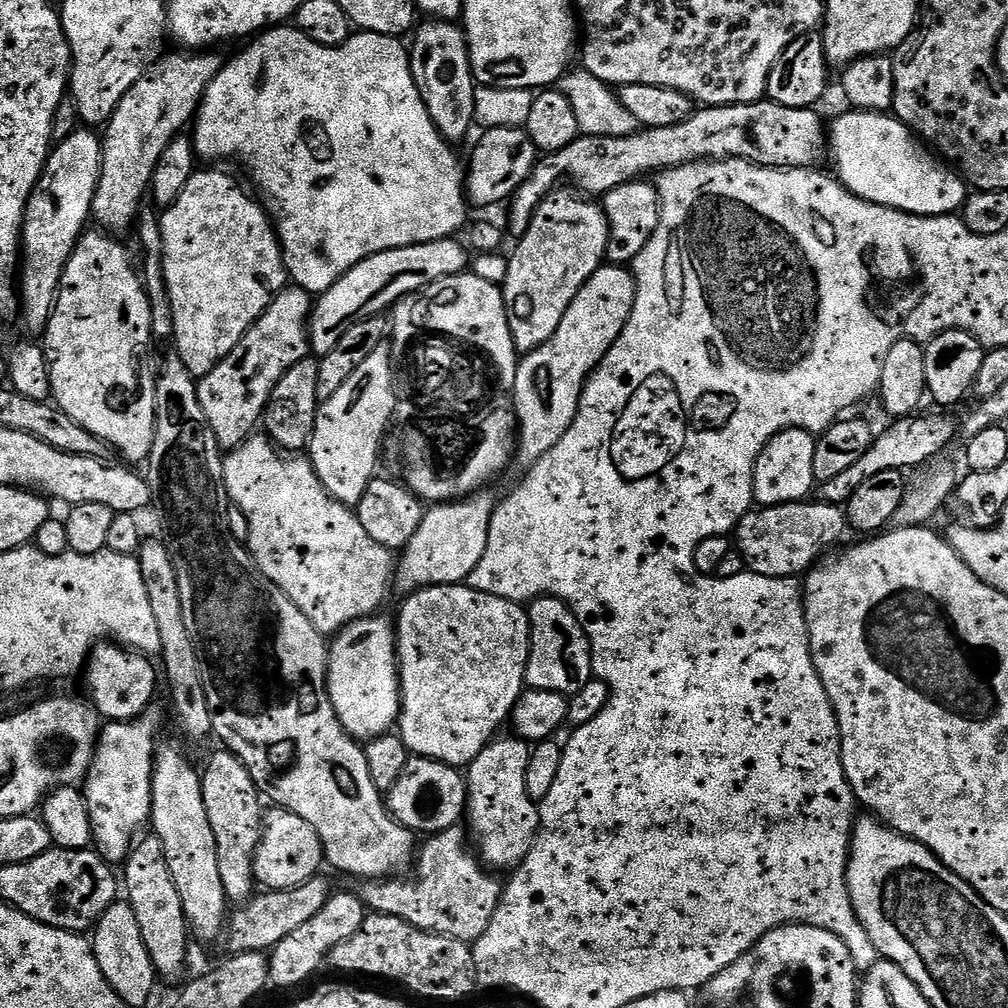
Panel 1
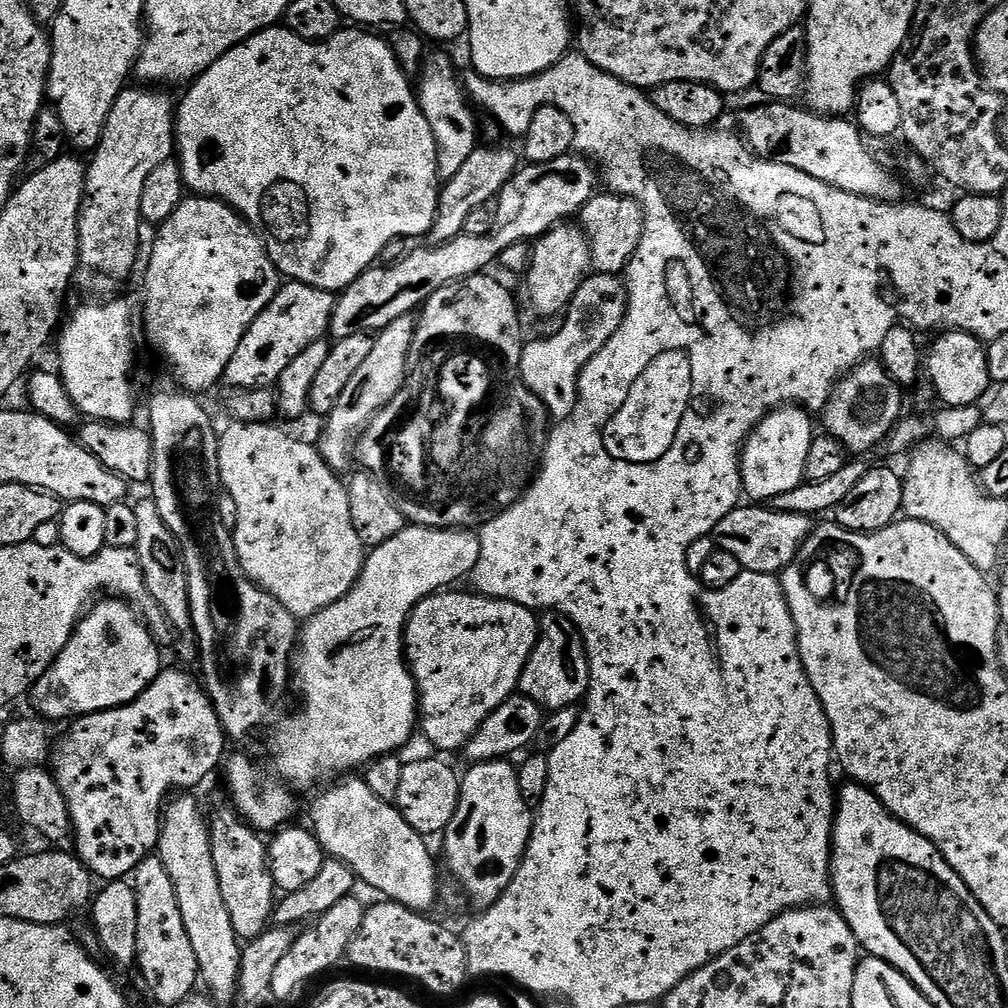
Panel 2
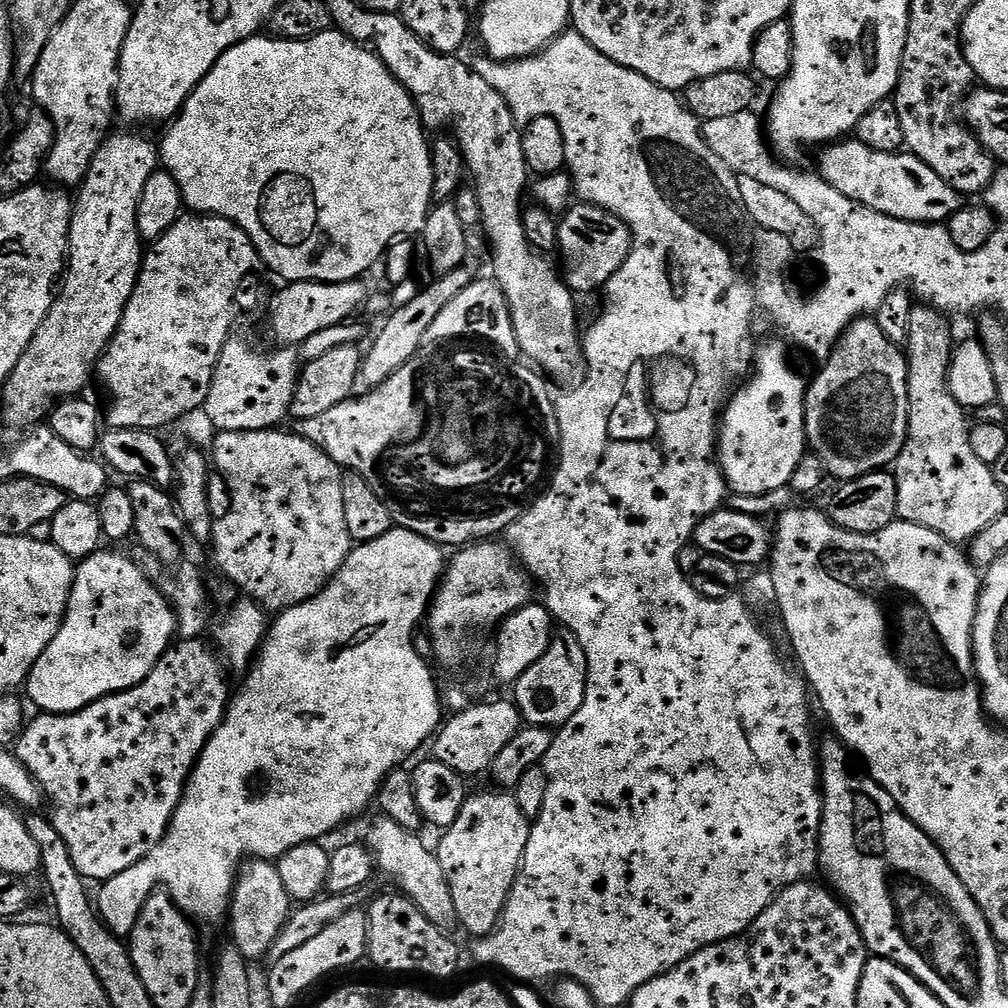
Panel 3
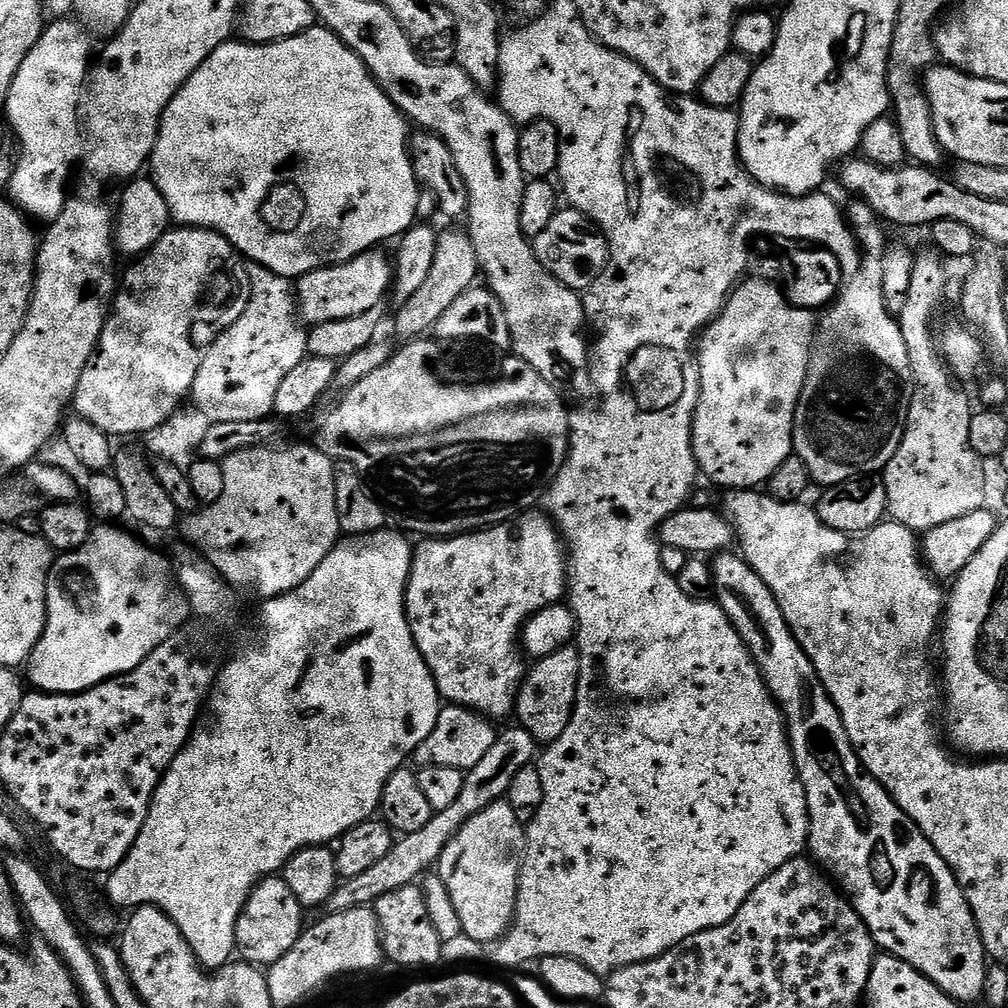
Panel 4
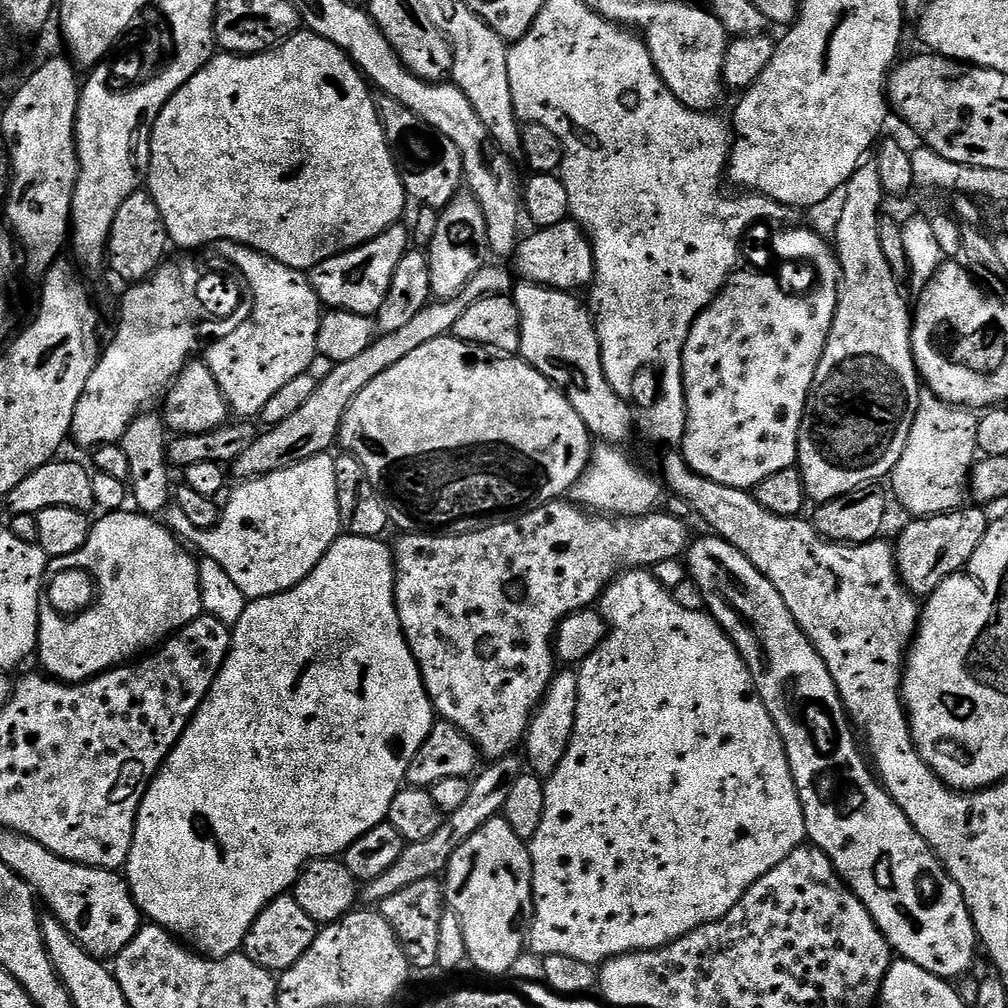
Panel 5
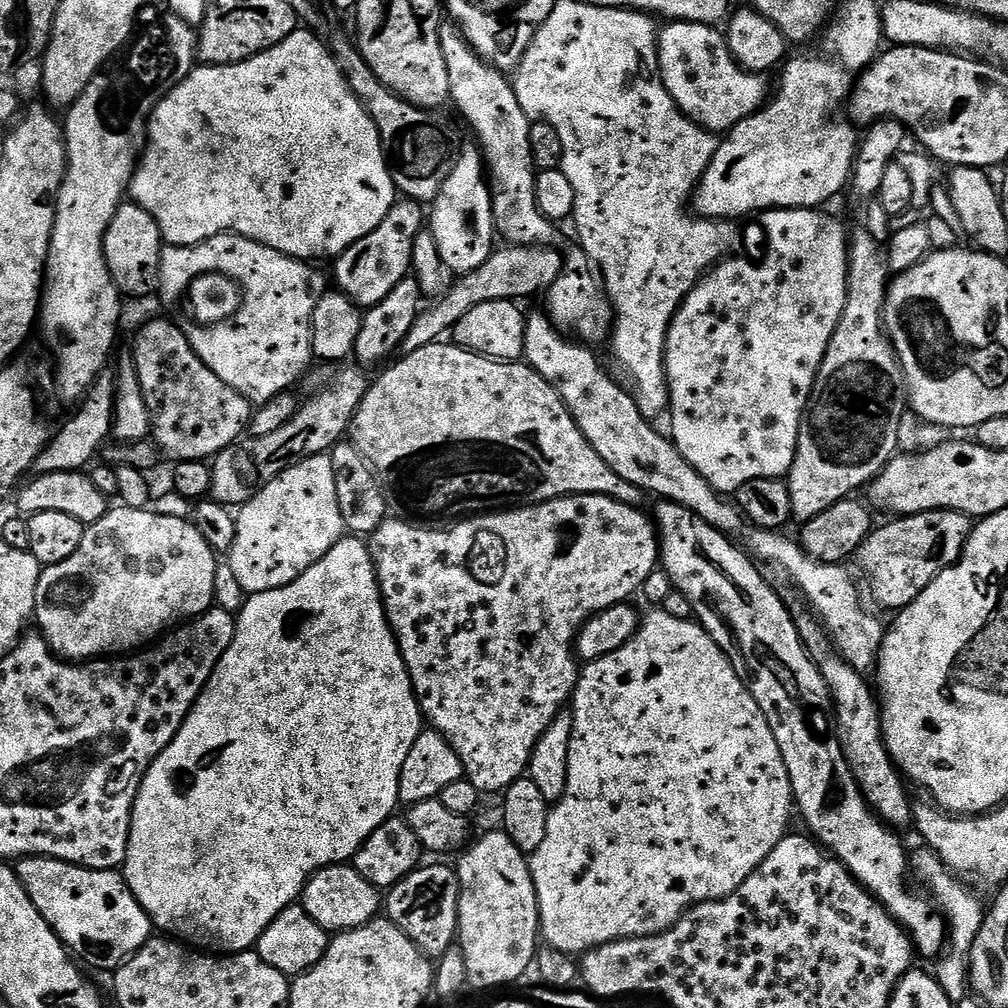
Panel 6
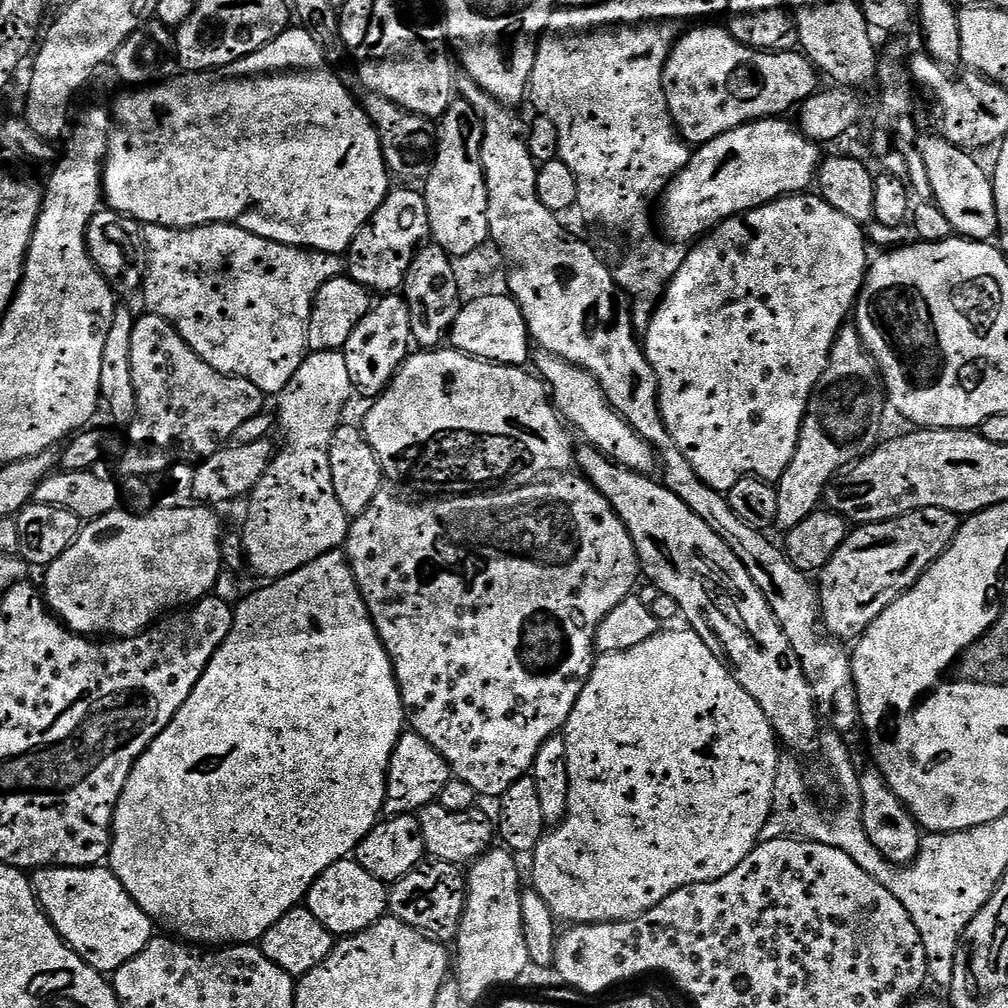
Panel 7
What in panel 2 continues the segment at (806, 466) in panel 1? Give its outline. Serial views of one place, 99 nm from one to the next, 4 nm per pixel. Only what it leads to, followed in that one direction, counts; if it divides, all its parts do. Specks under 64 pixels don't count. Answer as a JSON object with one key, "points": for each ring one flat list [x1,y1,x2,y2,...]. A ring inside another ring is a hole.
{"points":[[800,406,777,408,775,412,768,413,767,418,744,441,744,446,740,454,740,483,742,485,743,495,747,499,748,496,752,499,749,501,769,502,776,495,787,494,805,483,806,462,808,461,810,446,814,439,812,420,807,415,811,416]]}

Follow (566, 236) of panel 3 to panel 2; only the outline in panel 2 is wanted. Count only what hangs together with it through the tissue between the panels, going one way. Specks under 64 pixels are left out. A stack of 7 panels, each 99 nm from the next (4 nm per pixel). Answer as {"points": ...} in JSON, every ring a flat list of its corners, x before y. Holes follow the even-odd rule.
{"points":[[607,190,594,194,578,213,578,227,588,239,592,268,606,276,616,276,627,269,632,255,638,250,644,233,644,211,634,198,617,196]]}

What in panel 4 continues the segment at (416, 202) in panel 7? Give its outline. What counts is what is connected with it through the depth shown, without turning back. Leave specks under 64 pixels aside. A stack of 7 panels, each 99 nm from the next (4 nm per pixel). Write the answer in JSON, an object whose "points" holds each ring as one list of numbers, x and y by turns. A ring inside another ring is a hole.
{"points":[[380,250,364,252,361,256,355,256,345,264,335,264,329,268,319,268,310,274,299,277,295,281,296,307,300,313,301,321,305,325,315,326,326,322,342,322,342,318,358,318,367,312,376,312,379,304,383,302,384,295,389,295,394,284,394,264,380,253]]}

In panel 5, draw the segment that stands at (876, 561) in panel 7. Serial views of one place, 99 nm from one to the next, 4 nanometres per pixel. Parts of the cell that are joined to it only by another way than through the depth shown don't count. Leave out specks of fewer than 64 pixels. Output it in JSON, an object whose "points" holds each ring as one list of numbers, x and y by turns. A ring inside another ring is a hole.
{"points":[[960,506,955,511,944,512,938,516,916,518,905,526,900,537,894,540,896,553,896,568,900,571,900,581,905,588,917,598,927,598,932,595,946,578,955,572,962,572,970,562,974,550,982,542,990,523,980,508]]}

